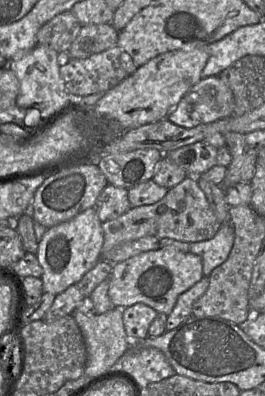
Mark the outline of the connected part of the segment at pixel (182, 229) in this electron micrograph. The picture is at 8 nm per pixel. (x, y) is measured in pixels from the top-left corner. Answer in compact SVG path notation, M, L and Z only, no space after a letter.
M187 176L178 185L169 189L158 202L150 205L131 207L121 216L102 223L103 252L108 252L122 243L144 236L157 236L193 243L206 241L214 237L221 223L199 187L197 176Z

